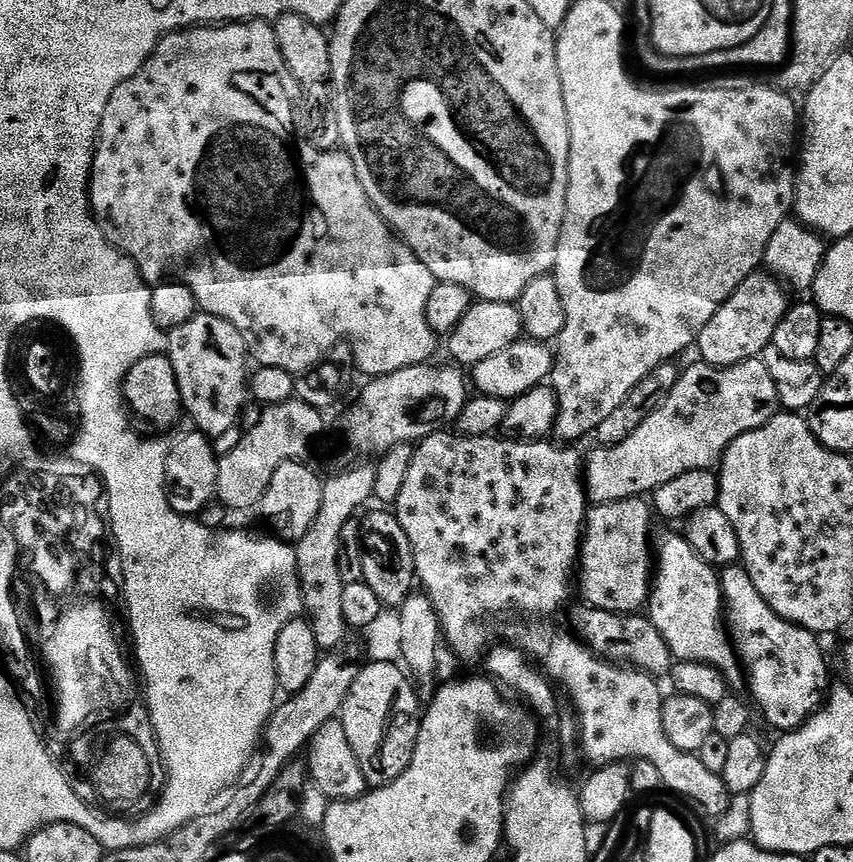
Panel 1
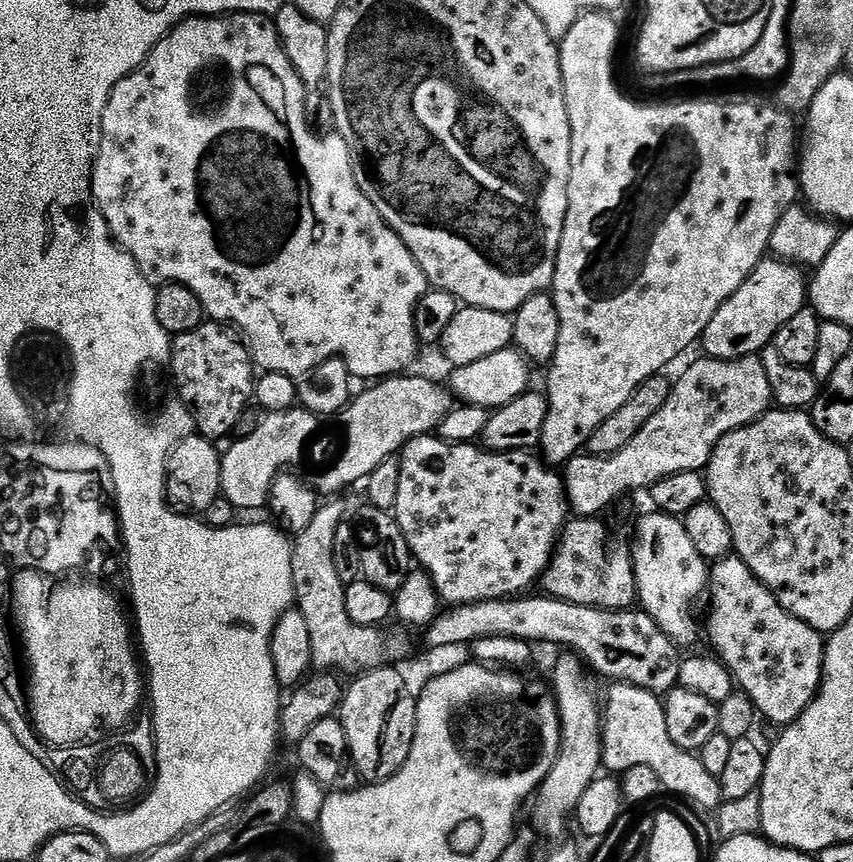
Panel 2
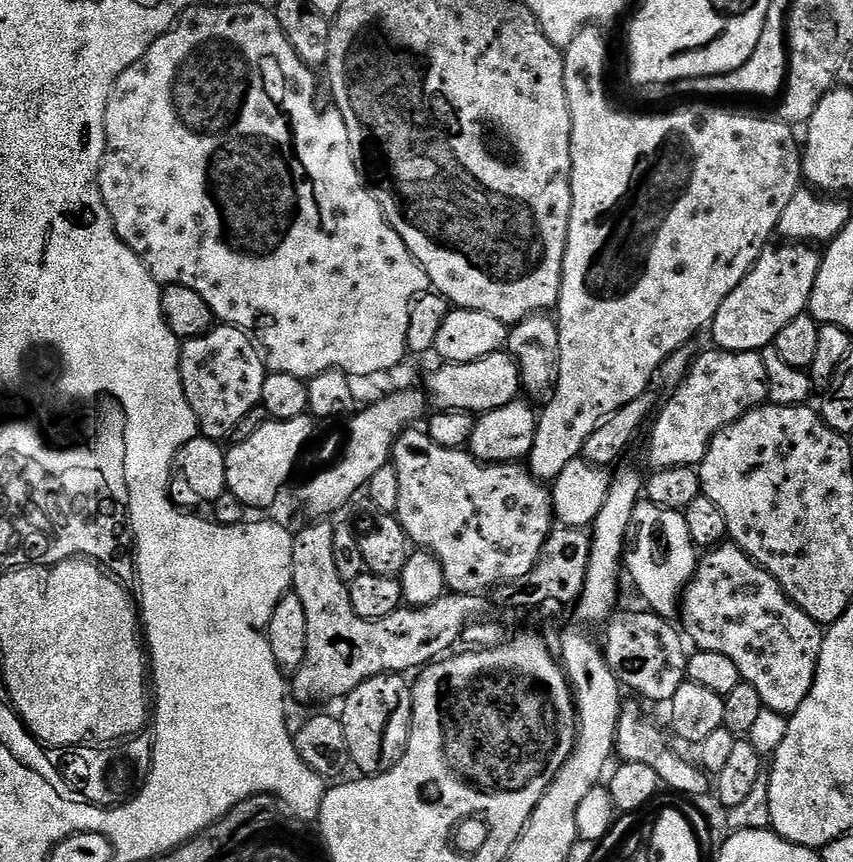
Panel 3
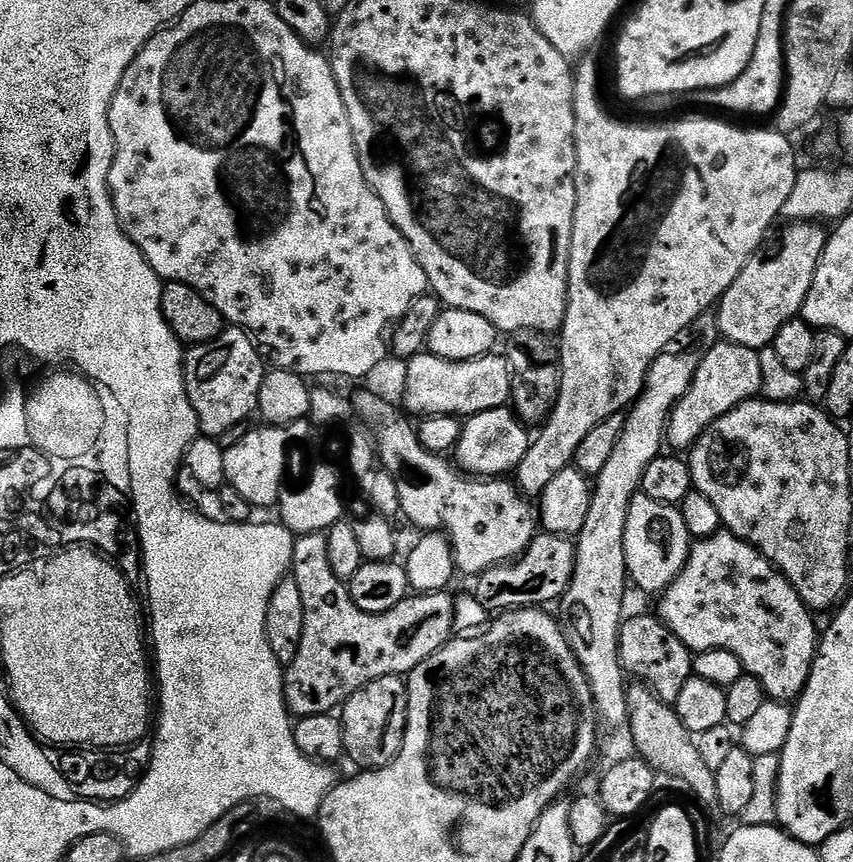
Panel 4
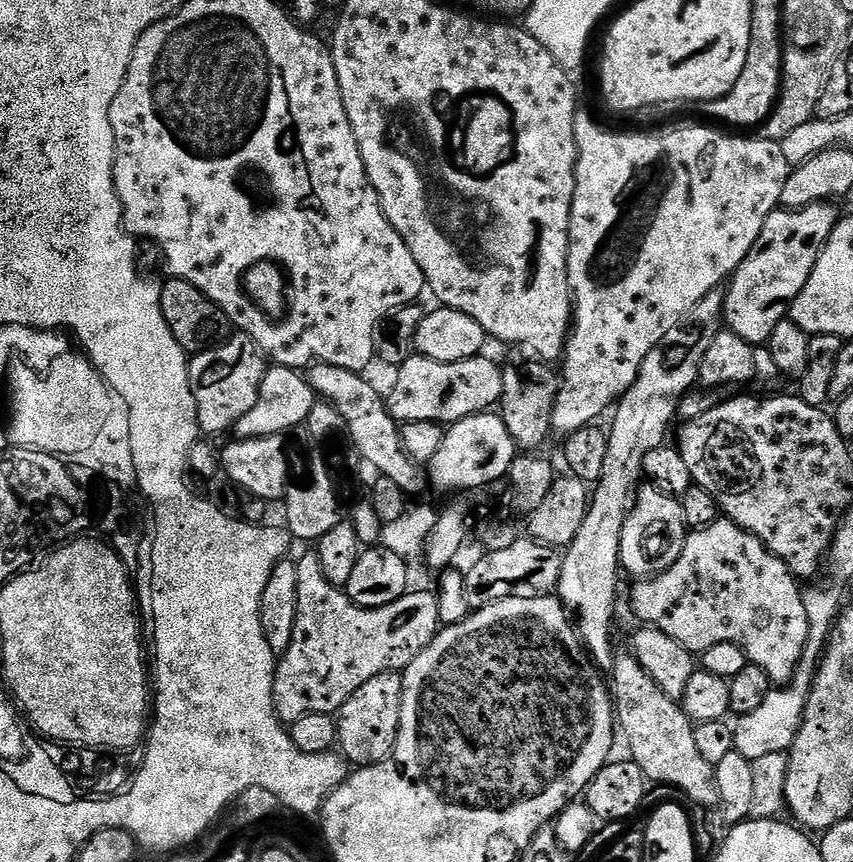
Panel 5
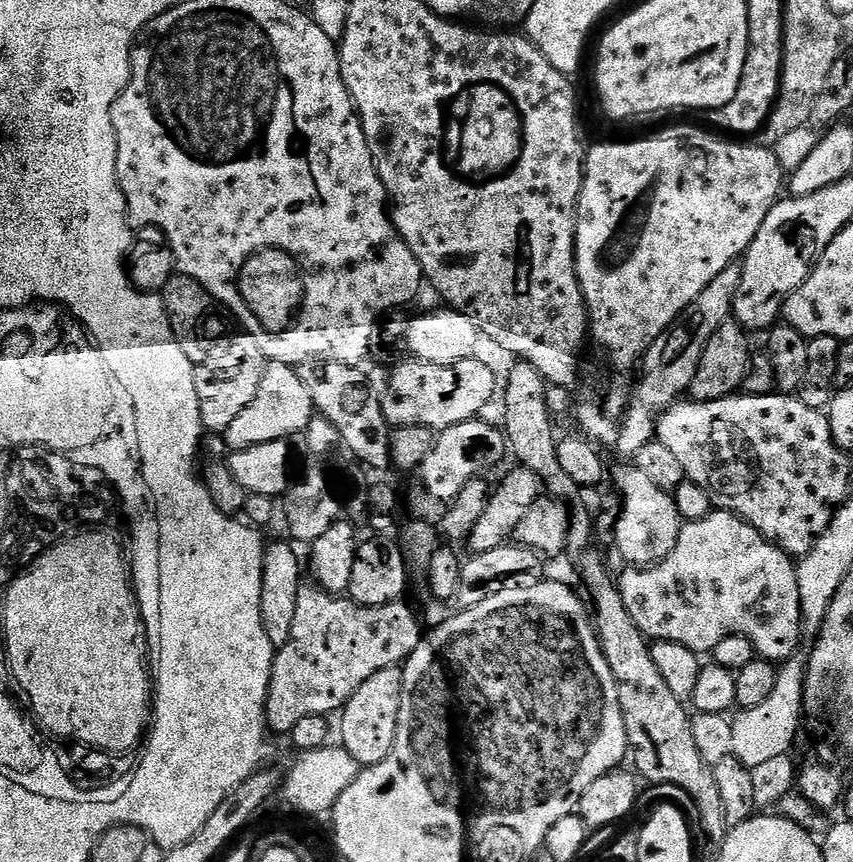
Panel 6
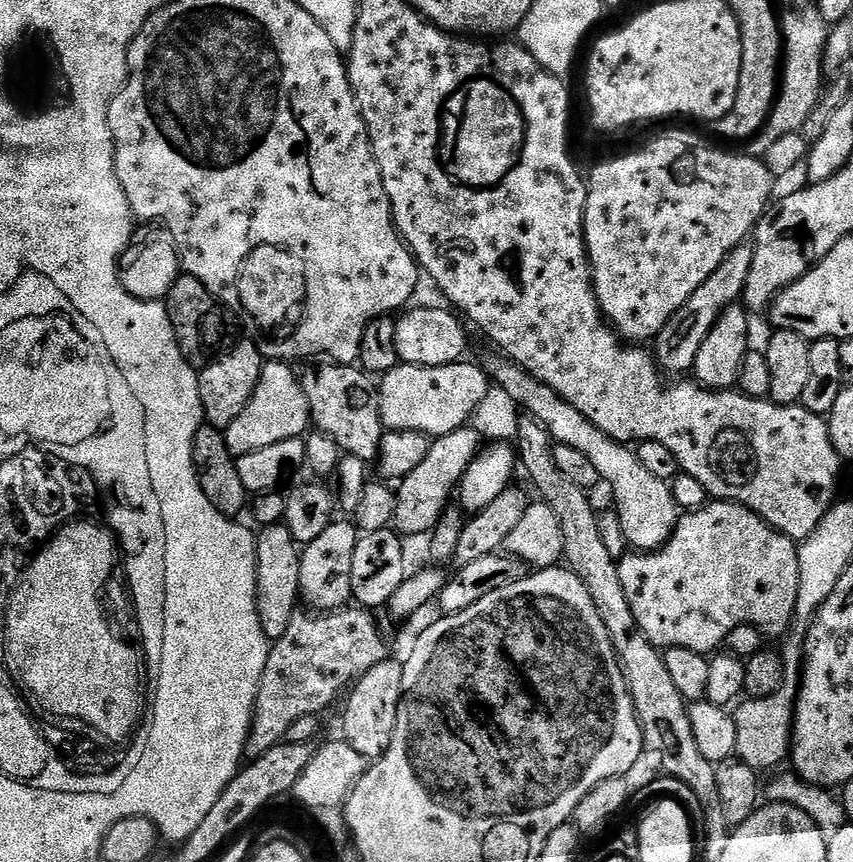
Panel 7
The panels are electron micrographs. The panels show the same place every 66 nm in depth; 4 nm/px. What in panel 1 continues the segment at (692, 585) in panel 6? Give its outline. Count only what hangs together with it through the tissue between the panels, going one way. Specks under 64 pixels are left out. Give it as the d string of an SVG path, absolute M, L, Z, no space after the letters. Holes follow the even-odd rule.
M742 566L725 567L723 569L723 571L721 571L719 573L719 577L720 577L720 589L722 590L722 594L724 595L724 612L726 613L726 628L727 628L727 631L730 633L730 639L732 641L732 646L733 646L733 648L736 649L736 654L737 654L737 657L742 665L743 671L746 673L746 684L747 684L747 680L748 680L748 688L750 691L752 691L753 697L751 696L751 699L754 701L754 704L755 704L754 699L756 699L757 705L755 704L755 707L758 709L758 712L759 712L758 707L760 707L760 712L762 715L764 715L765 722L768 723L770 727L777 728L777 730L778 730L777 733L783 734L785 732L792 732L796 728L801 728L802 725L804 725L806 723L806 721L809 720L809 718L812 717L813 714L815 714L815 712L820 711L820 709L826 699L826 693L829 691L829 688L830 688L830 683L828 684L828 664L826 661L824 661L823 650L820 649L821 637L819 635L817 635L817 633L811 632L810 630L806 630L805 628L799 628L797 626L797 624L791 624L790 622L786 622L786 618L782 618L778 614L774 614L774 610L770 610L770 606L766 602L766 598L762 598L762 594L758 594L758 590L754 590L754 582L750 582L750 574L746 574L746 570Z

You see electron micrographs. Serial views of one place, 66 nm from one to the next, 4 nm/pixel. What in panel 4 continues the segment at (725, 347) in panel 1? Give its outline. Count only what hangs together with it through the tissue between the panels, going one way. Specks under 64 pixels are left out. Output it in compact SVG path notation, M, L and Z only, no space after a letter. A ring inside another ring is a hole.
M788 222L783 226L777 236L772 234L765 239L750 262L746 262L742 274L734 278L730 290L720 297L715 317L727 343L757 350L767 348L786 322L803 313L829 233L823 232L816 222Z

